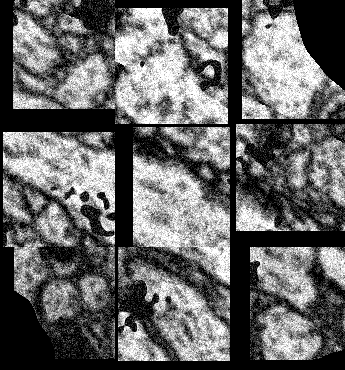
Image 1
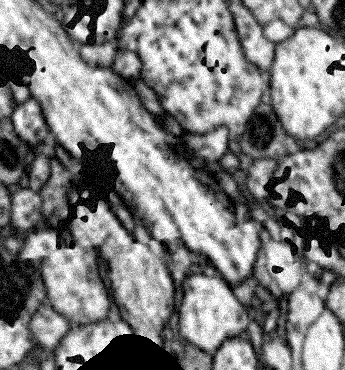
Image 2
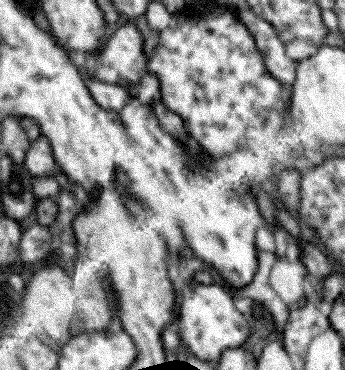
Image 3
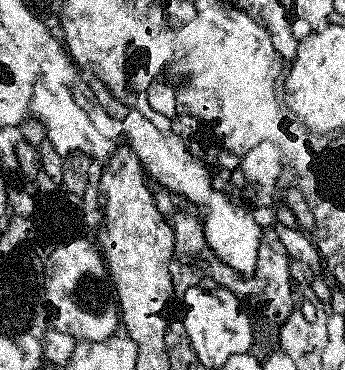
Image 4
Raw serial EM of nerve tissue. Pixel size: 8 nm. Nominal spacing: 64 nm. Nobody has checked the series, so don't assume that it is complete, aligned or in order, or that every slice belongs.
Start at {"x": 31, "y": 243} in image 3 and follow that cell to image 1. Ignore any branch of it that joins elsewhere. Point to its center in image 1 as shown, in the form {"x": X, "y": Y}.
{"x": 96, "y": 294}

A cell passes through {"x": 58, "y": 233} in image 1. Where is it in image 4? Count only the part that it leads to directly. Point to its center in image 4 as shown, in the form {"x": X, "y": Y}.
{"x": 51, "y": 162}

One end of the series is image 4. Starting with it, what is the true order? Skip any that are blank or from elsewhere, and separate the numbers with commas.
4, 3, 2, 1

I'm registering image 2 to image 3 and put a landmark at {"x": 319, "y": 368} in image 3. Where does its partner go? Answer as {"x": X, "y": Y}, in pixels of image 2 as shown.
{"x": 317, "y": 352}

